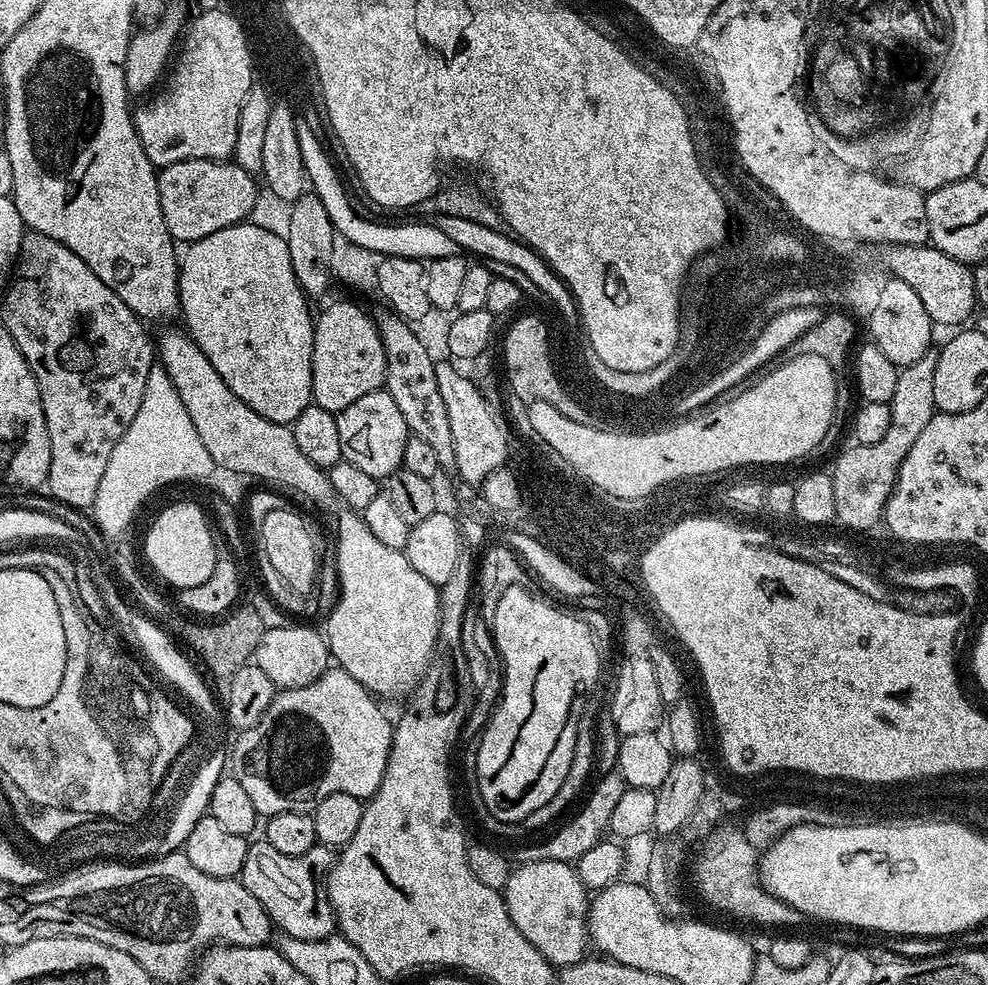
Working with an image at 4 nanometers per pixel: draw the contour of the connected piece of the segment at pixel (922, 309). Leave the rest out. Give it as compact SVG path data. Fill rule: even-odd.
M888 278L879 301L872 305L867 314L868 328L872 331L871 343L876 344L878 350L882 350L882 354L886 354L886 358L890 358L890 362L894 362L897 368L902 369L918 362L918 358L922 358L933 347L934 325L930 314L926 314L926 306L922 306L918 294L914 294L906 282Z

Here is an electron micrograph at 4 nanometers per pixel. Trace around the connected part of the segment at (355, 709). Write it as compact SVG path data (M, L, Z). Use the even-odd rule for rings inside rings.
M329 666L319 678L314 682L310 682L310 686L298 686L297 688L286 688L277 691L276 697L270 702L270 706L266 706L266 714L262 714L262 718L258 718L258 722L254 726L243 729L239 733L240 736L230 748L230 768L238 778L238 782L242 782L242 787L246 789L246 794L250 797L250 802L254 802L254 810L264 818L273 816L274 814L286 814L287 812L307 812L311 813L318 806L318 802L322 802L322 798L326 798L330 794L354 794L360 800L367 801L378 790L378 786L384 777L386 770L386 762L388 761L388 751L392 748L392 729L393 721L388 721L388 716L379 708L377 697L367 692L361 684L354 678L350 678L350 674L346 674L346 670L339 666Z

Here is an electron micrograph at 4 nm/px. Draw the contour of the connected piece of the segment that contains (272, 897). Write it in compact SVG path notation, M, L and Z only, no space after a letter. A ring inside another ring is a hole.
M256 838L249 843L246 850L246 862L242 862L238 879L246 886L246 890L250 890L250 894L254 894L254 898L258 898L258 902L262 902L273 925L279 931L281 928L285 937L293 936L299 940L326 940L337 931L336 915L332 909L332 903L328 900L326 887L328 870L333 863L333 849L327 846L317 846L306 850L306 854L301 856L291 856L274 850L274 846L270 846L263 838Z

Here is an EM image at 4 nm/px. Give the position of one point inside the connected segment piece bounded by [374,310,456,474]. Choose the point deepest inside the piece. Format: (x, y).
(411, 380)

